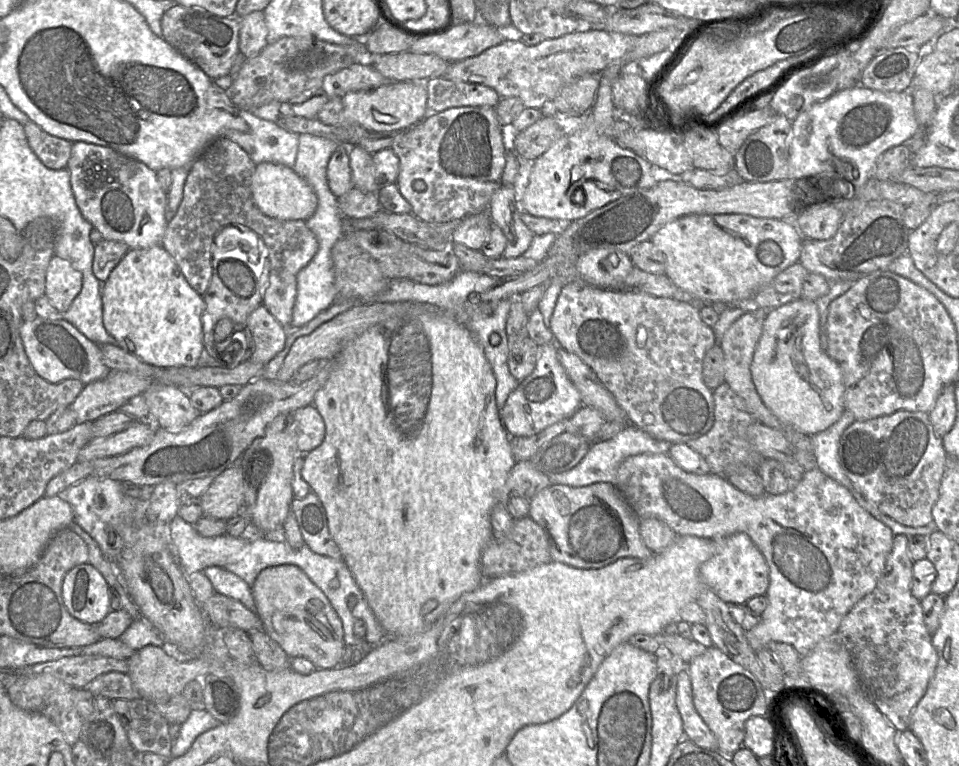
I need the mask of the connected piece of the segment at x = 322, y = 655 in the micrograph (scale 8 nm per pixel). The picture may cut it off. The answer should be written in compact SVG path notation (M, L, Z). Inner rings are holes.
M291 564L268 567L257 576L252 594L262 629L290 658L304 657L317 669L339 666L345 648L342 621L323 591L303 570Z

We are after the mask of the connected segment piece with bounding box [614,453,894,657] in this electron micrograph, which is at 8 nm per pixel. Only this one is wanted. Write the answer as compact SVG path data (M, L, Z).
M667 453L638 454L621 463L614 485L640 519L660 519L677 536L722 539L743 532L752 539L769 567L767 607L758 624L746 631L754 651L768 649L769 643L781 642L793 646L803 657L821 640L836 635L845 615L875 589L893 546L891 529L863 509L843 485L819 468L805 471L798 485L784 494L765 493L753 497L738 490L725 477L684 471Z

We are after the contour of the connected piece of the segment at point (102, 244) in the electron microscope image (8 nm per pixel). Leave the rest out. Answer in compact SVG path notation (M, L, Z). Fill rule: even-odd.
M102 239L94 245L92 272L105 282L122 257L130 250L123 242Z

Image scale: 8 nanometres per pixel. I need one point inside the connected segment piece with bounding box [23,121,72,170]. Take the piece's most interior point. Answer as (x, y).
(54, 152)

